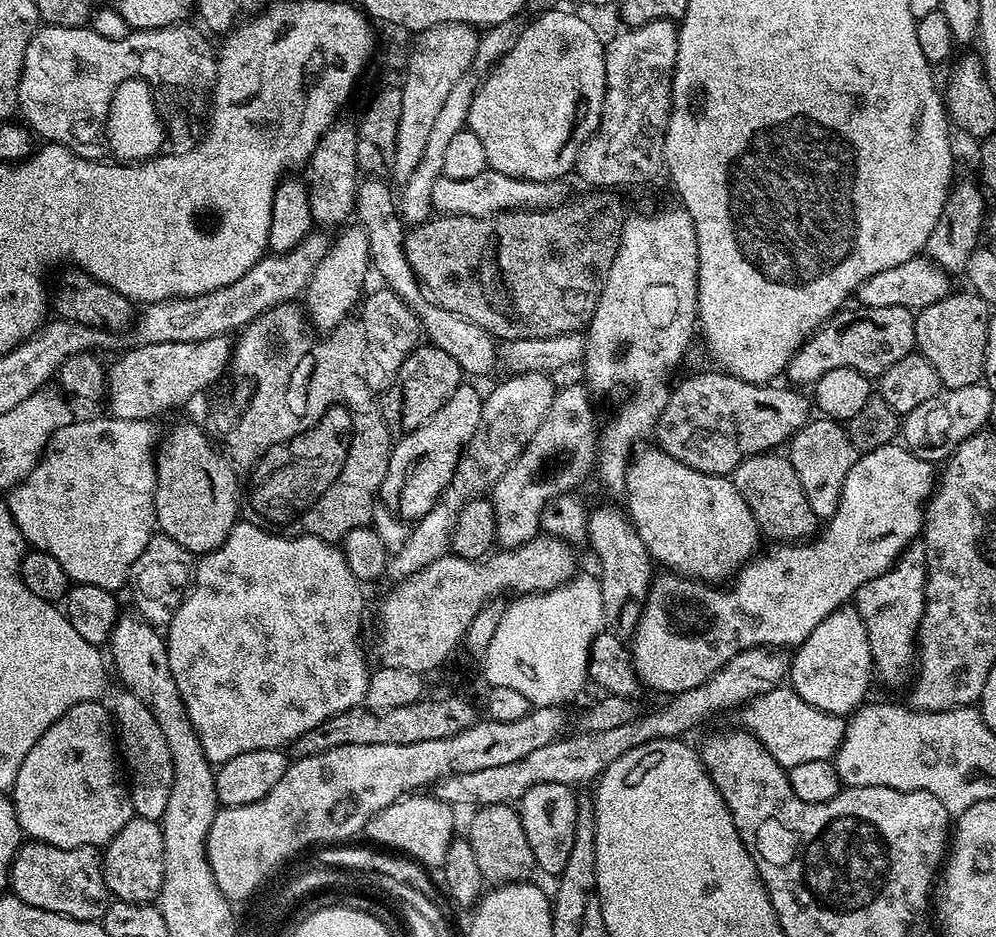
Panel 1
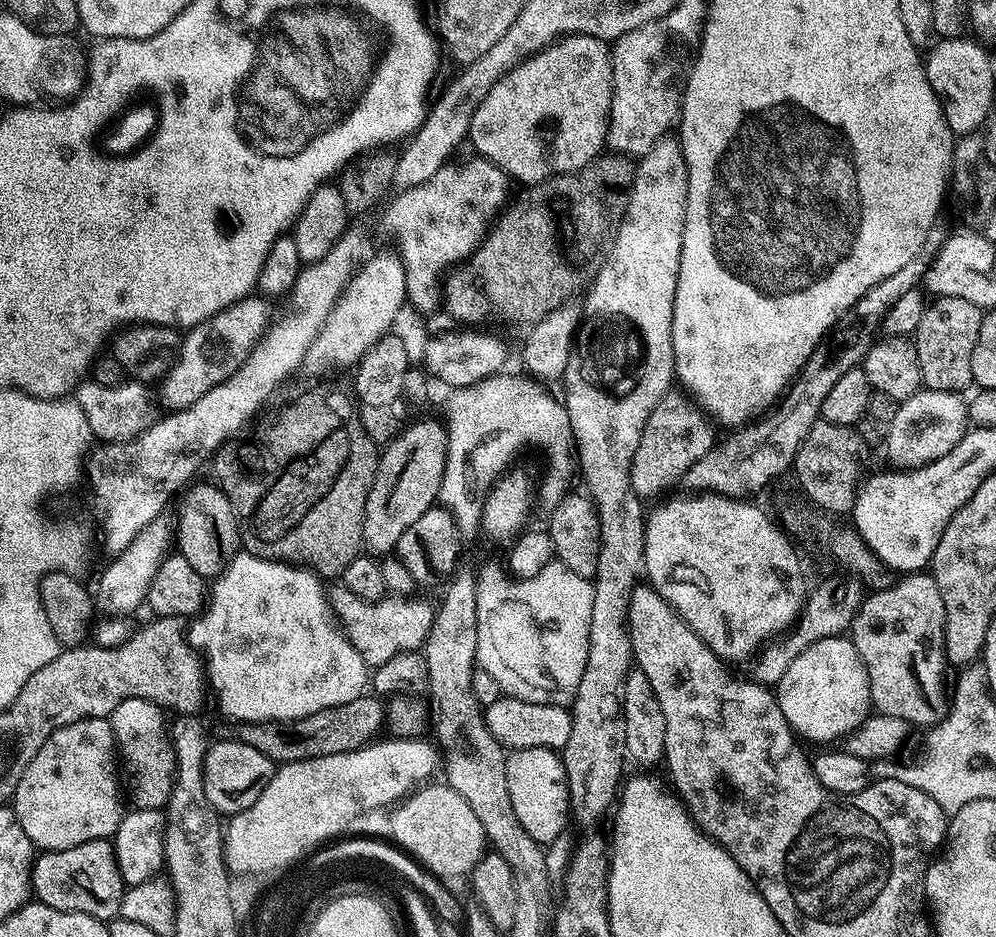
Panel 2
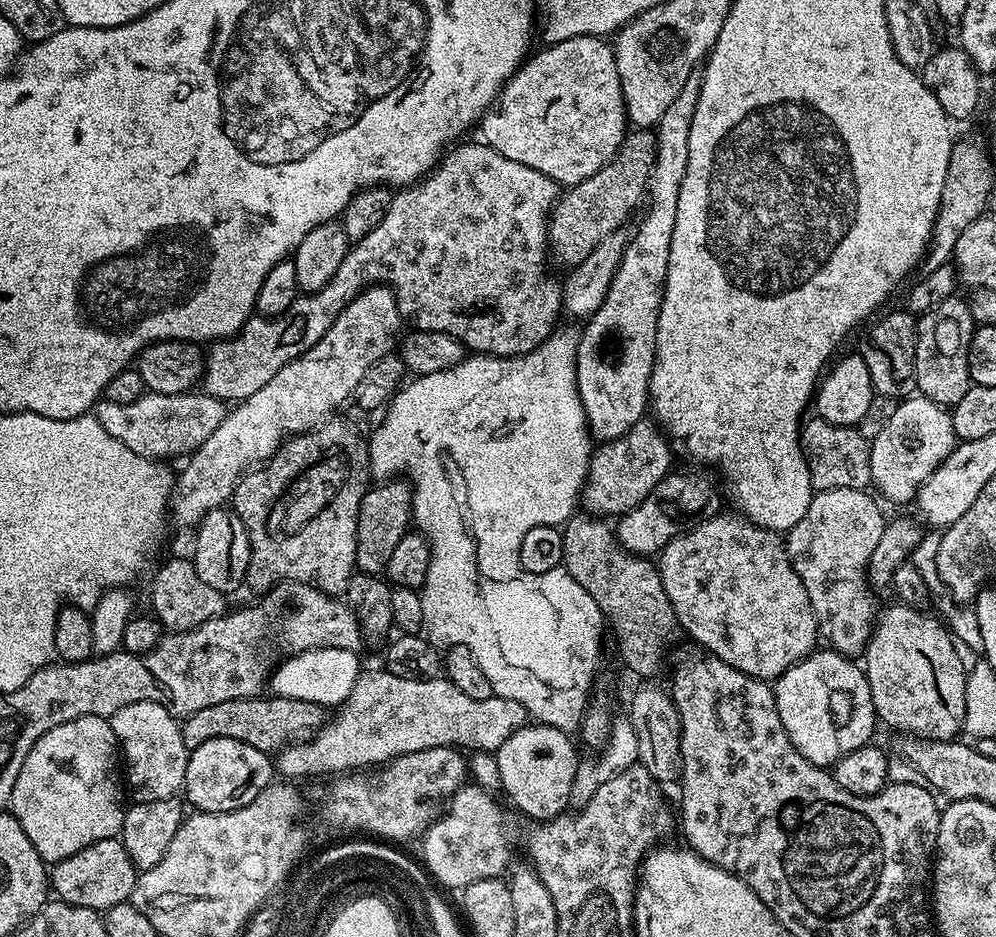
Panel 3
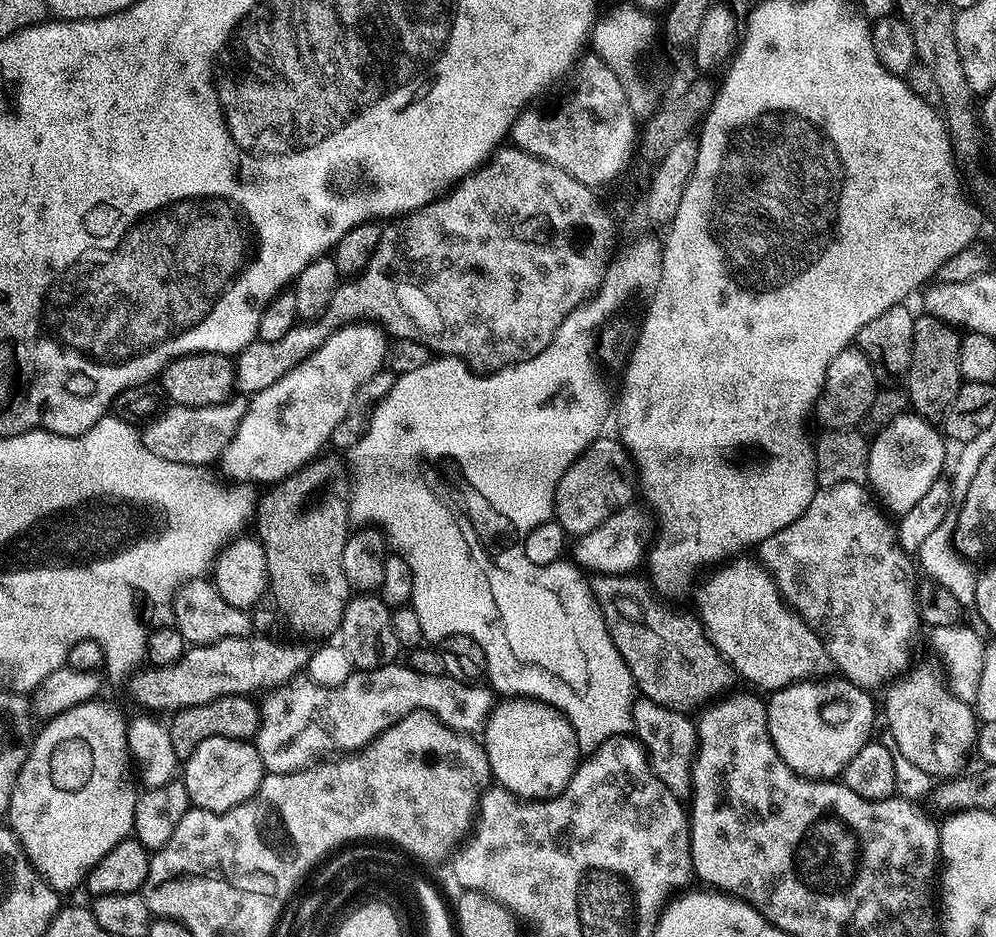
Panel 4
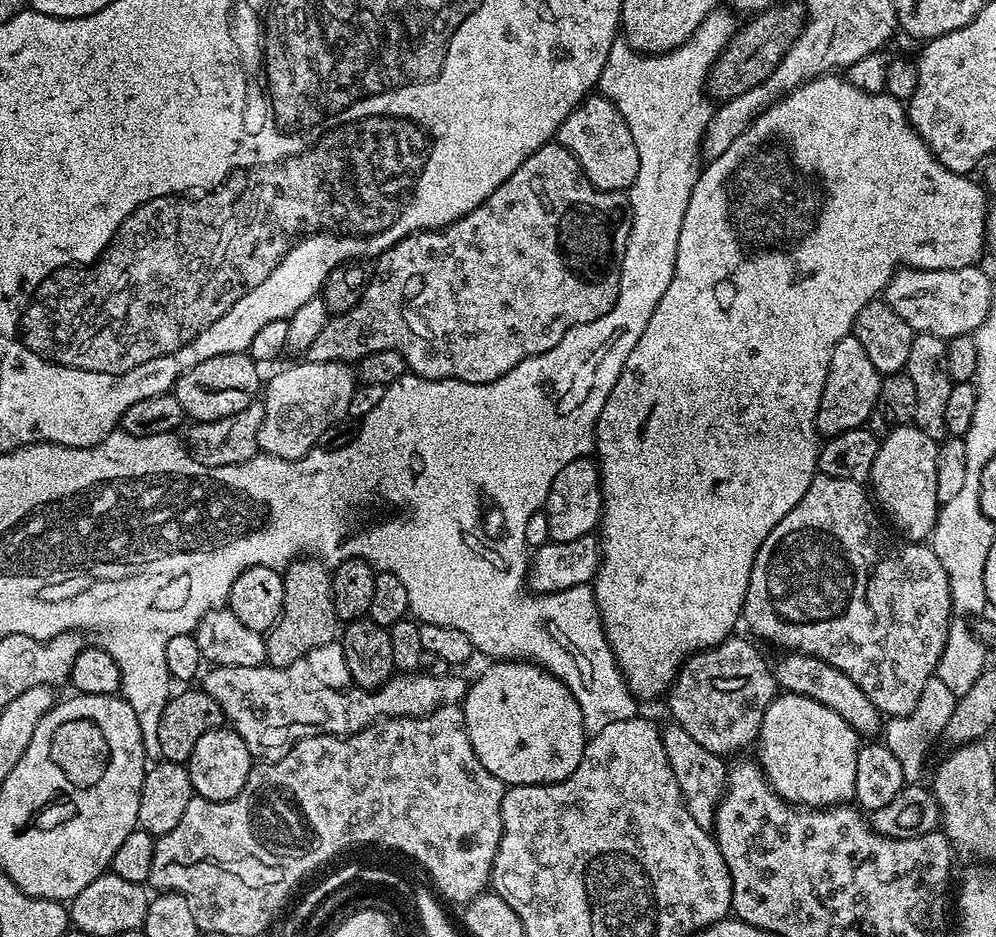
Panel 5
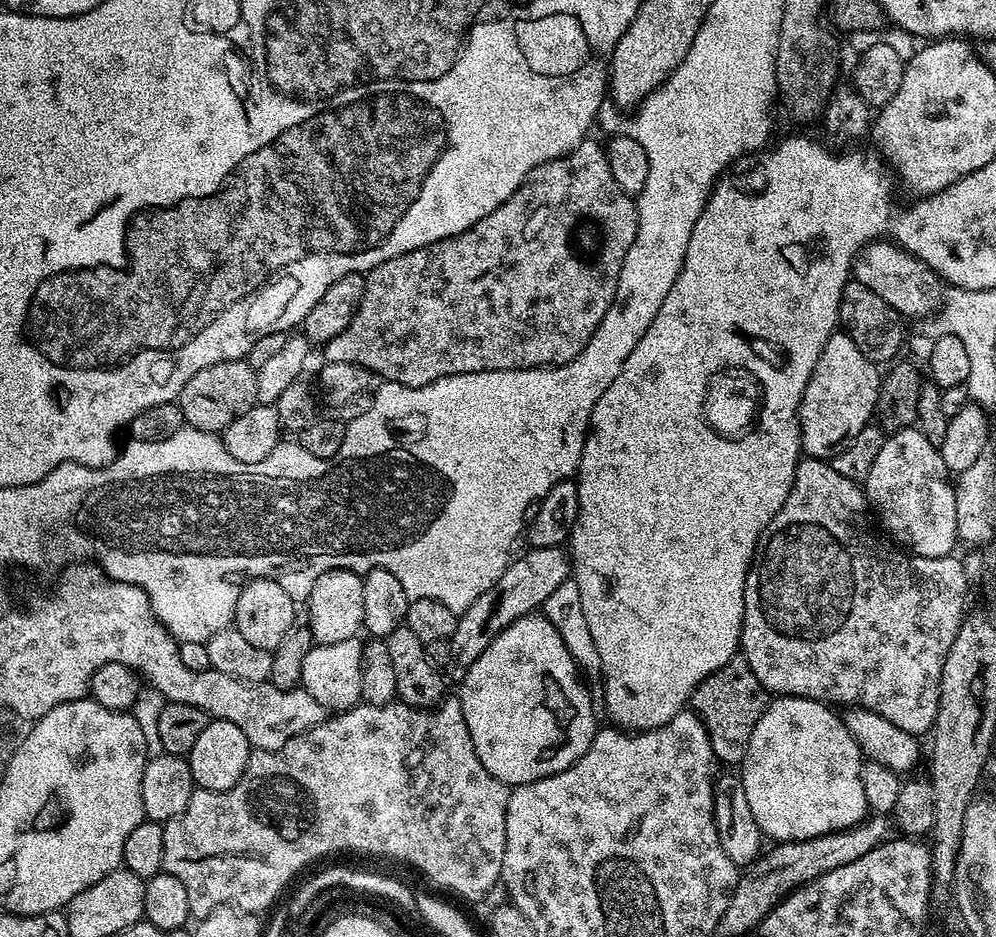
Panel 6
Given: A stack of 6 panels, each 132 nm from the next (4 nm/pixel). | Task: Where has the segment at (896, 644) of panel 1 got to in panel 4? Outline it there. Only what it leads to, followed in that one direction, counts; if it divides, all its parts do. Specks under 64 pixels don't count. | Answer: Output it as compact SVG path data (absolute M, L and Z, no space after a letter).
M909 671L899 680L890 684L883 693L882 716L888 719L886 728L894 736L898 750L907 761L924 770L931 778L955 778L965 771L968 755L972 756L976 746L978 717L973 705L960 701L949 691L945 681L932 672Z

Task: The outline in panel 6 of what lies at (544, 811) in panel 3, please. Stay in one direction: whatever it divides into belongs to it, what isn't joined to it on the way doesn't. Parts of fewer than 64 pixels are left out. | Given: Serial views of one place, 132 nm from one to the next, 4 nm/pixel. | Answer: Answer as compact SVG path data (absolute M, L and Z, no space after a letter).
M543 614L522 616L510 622L510 626L499 632L490 646L478 654L459 681L458 695L474 750L482 766L486 766L494 778L509 786L529 784L566 770L586 754L590 742L596 737L598 723L592 709L592 696L580 676L581 669L566 642L562 642L562 634L558 634L551 619Z

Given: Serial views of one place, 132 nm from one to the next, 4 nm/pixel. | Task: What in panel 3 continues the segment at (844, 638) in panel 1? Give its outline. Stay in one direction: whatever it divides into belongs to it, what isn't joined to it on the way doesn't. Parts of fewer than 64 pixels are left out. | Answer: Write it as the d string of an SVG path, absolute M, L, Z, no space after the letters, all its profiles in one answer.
M817 650L804 660L790 666L774 682L778 718L782 718L782 726L786 730L789 742L812 764L827 769L835 765L850 750L858 750L863 744L873 739L872 731L878 728L878 717L874 710L874 702L870 698L868 678L864 669L855 659L831 650Z

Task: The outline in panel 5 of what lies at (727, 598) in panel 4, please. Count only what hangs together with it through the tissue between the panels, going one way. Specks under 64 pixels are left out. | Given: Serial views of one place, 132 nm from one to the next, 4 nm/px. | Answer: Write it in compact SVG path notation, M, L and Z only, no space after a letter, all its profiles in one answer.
M790 652L781 657L781 660L774 664L774 671L777 685L785 693L805 696L814 702L822 702L822 706L830 706L834 714L850 722L856 735L861 738L875 737L872 735L881 731L882 713L874 706L874 702L870 702L870 698L866 698L866 694L862 694L862 690L858 690L858 686L854 686L854 682L850 682L850 678L846 678L846 674L842 674L842 670L834 670L830 662L822 662L804 652Z

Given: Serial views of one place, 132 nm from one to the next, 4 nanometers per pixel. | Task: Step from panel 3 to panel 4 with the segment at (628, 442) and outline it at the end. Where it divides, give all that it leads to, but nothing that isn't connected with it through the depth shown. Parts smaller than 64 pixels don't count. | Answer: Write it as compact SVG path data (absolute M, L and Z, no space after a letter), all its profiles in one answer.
M601 434L571 466L564 471L556 484L556 506L554 520L564 528L569 537L590 534L610 514L619 508L629 507L634 496L634 468L630 463L628 451L619 439Z

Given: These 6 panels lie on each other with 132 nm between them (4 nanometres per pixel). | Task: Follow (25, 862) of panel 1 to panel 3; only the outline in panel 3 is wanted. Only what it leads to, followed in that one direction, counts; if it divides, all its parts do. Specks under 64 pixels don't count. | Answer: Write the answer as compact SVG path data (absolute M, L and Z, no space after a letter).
M111 836L102 842L94 842L86 846L86 850L78 850L78 854L70 854L70 858L51 865L50 888L55 899L102 914L110 906L131 901L137 875L137 866L126 854L126 846L119 838Z

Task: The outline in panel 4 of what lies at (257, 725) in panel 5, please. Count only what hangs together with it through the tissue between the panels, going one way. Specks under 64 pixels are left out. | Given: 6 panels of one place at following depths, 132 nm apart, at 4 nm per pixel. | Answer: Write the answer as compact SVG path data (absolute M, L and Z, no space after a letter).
M400 662L369 672L353 671L342 686L333 688L315 684L311 678L291 679L265 696L258 704L260 725L254 743L268 774L296 772L325 754L362 749L411 712L433 712L454 731L476 734L494 707L493 689L483 683L465 683L447 674L418 674Z

